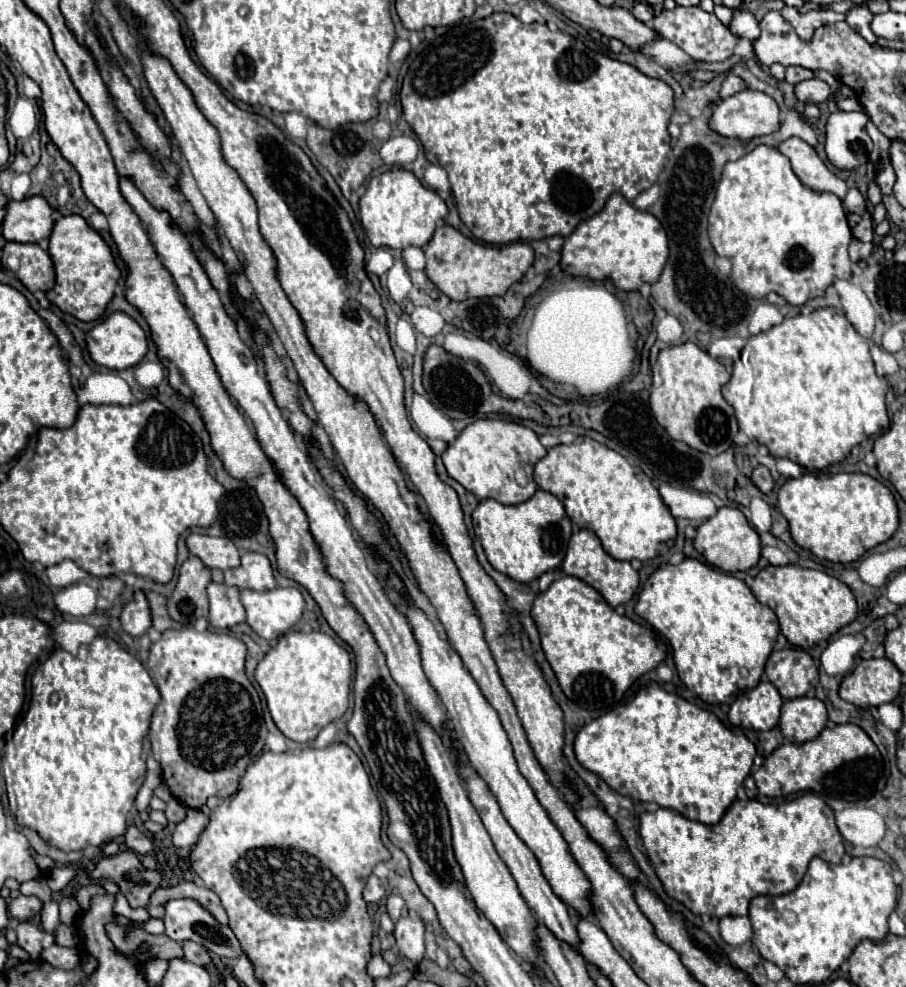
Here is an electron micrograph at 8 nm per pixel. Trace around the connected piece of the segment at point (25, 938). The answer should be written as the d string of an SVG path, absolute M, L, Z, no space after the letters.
M19 923L15 931L17 931L17 945L25 949L33 961L39 961L41 951L55 943L54 935L31 923Z

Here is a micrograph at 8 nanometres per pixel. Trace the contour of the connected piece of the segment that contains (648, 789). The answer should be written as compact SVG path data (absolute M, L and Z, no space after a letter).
M651 683L649 687L641 689L635 699L617 706L617 711L609 711L585 725L575 737L575 755L585 769L603 777L603 781L617 793L637 793L639 801L653 801L659 807L679 811L691 821L715 825L735 801L737 789L749 775L755 745L745 735L735 735L729 731L713 713L661 689L657 683Z

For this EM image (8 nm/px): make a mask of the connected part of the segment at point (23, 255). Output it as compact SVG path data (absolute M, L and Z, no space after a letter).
M5 243L3 263L9 255L19 259L19 269L15 271L17 279L31 291L47 293L55 285L55 271L51 257L37 243Z

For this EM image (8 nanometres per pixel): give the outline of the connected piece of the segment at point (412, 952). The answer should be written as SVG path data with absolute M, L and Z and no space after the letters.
M409 915L409 917L401 917L395 923L395 941L397 941L397 949L401 953L401 957L419 963L425 957L425 943L423 943L423 935L425 935L425 925L419 917Z

